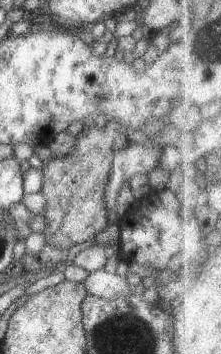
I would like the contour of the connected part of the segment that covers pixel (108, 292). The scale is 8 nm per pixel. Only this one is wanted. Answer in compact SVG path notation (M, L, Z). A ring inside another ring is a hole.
M104 268L90 272L82 283L90 296L106 300L115 300L121 296L132 294L126 278L121 278L116 273L108 272Z

